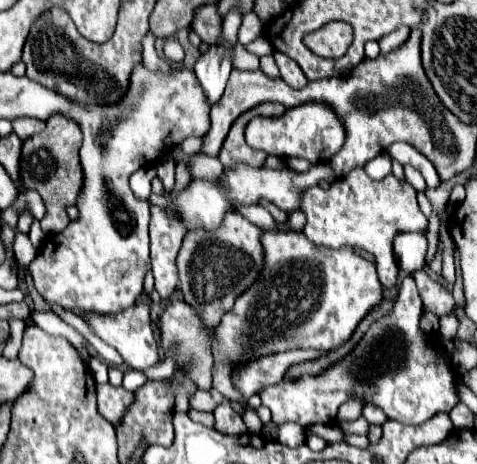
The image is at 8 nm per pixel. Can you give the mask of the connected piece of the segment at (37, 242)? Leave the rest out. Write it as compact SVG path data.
M34 220L34 224L32 224L32 230L30 230L30 242L32 242L32 246L36 248L36 252L40 252L40 248L42 248L42 242L44 242L44 232L42 232L42 228L40 226L40 222L38 220Z

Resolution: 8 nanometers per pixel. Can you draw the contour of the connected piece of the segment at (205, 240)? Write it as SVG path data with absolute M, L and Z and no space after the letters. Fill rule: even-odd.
M234 210L226 212L222 224L214 230L196 228L186 232L182 248L176 258L180 274L180 290L184 294L184 302L196 310L206 330L216 328L222 314L232 308L240 292L250 288L256 276L260 274L260 268L264 264L260 234L262 234L260 228L244 220Z

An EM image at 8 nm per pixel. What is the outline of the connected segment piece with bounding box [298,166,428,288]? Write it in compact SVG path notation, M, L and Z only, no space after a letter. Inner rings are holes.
M362 166L354 168L344 178L334 180L328 190L320 186L306 188L300 194L298 210L306 214L302 232L310 242L326 248L360 246L374 254L378 278L384 288L394 288L398 284L398 270L392 252L394 236L400 232L426 230L428 226L428 218L416 204L416 190L408 182L398 182L394 174L384 180L372 180Z

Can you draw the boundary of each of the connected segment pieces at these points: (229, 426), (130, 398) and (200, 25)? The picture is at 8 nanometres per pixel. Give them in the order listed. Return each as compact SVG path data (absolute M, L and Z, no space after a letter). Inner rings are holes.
M224 400L222 404L216 406L214 418L216 418L214 428L216 428L218 432L222 432L222 434L244 434L244 432L246 432L240 414L232 410L232 406L230 406L228 400Z
M98 384L98 412L112 424L120 424L128 406L134 402L134 392L124 388L114 388L110 384Z
M204 4L204 6L196 8L190 26L202 38L202 42L220 44L220 24L222 24L222 18L218 14L218 6Z

